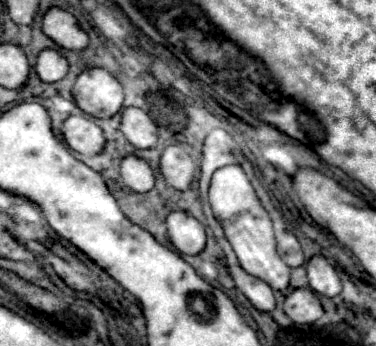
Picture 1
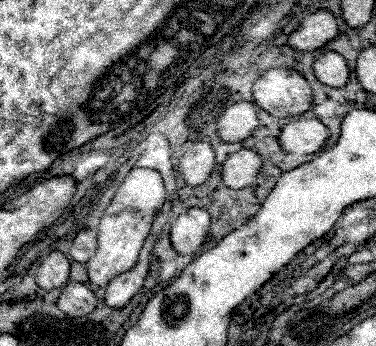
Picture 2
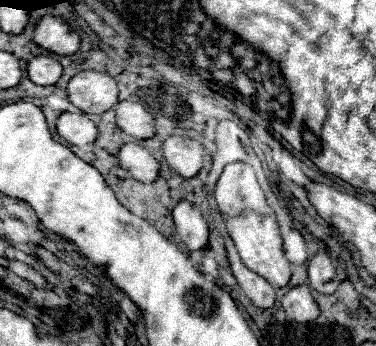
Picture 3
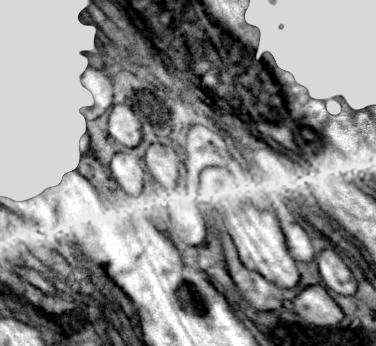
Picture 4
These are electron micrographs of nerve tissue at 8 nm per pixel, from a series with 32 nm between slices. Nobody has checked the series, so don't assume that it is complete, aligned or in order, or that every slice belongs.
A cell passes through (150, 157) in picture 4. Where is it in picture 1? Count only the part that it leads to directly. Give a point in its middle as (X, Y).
(178, 170)

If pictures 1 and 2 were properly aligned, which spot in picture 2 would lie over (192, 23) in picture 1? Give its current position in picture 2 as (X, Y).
(182, 25)

